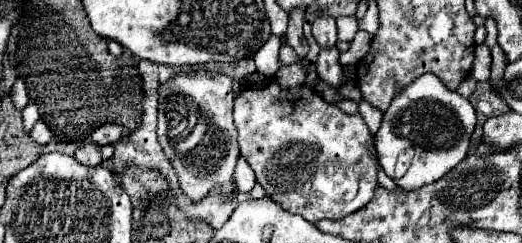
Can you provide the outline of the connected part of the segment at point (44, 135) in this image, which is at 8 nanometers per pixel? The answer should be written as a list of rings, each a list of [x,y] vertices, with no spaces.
[[[39,121],[39,125],[33,127],[31,131],[31,139],[35,139],[35,143],[41,143],[41,145],[47,145],[49,139],[51,139],[51,131]]]

